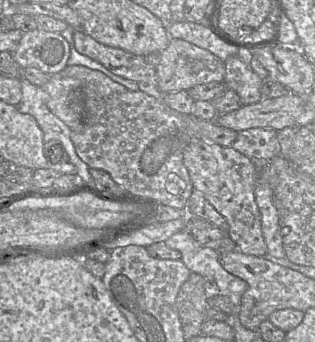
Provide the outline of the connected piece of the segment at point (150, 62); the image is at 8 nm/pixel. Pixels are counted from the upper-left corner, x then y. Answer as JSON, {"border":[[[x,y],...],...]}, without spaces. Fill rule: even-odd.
{"border":[[[82,30],[74,31],[73,42],[79,53],[99,62],[115,75],[134,81],[141,92],[163,100],[163,94],[158,89],[156,80],[160,53],[135,55],[99,43]]]}

